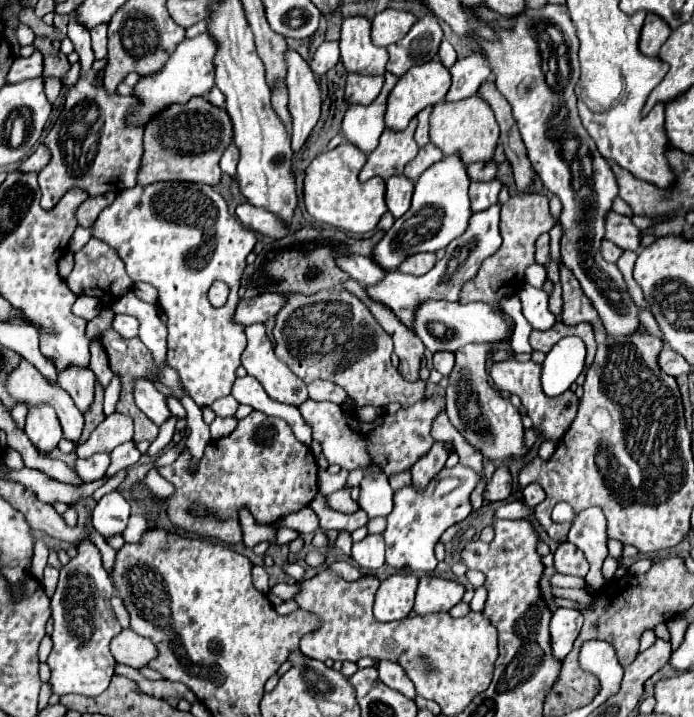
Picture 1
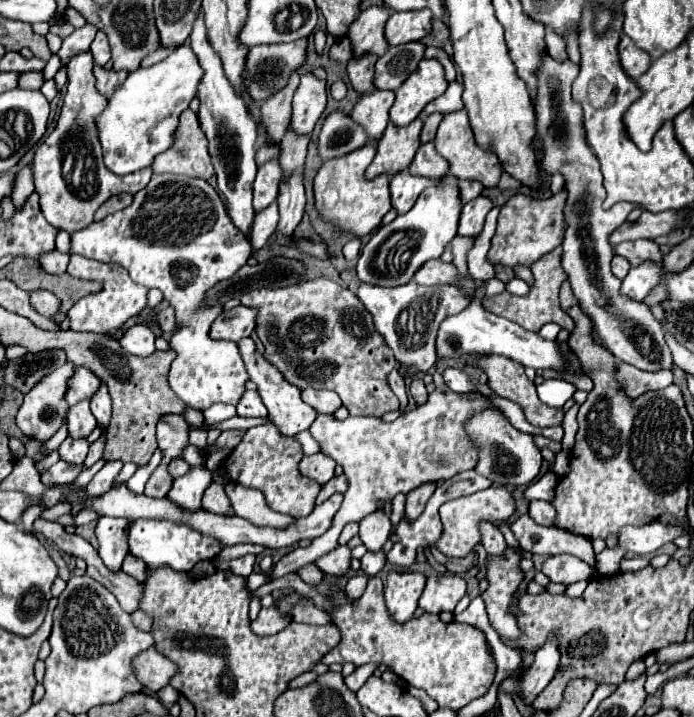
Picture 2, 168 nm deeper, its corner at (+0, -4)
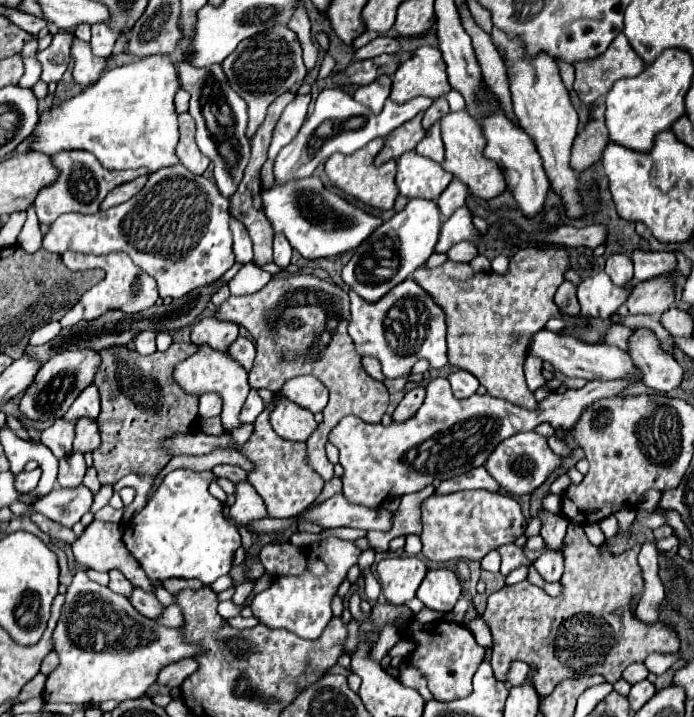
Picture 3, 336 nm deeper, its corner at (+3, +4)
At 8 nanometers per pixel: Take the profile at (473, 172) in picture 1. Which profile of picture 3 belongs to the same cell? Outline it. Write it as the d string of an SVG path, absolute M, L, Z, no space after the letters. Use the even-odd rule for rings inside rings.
M454 179L454 181L446 187L446 191L444 191L444 193L438 197L438 201L436 201L436 205L438 205L438 209L440 209L440 213L442 213L444 219L448 219L458 207L464 207L464 203L466 203L466 193L468 193L466 185L464 185L462 181L458 181L458 179Z

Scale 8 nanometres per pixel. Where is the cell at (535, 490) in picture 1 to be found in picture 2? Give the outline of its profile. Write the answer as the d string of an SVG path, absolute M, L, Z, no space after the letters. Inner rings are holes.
M539 499L529 501L529 515L531 515L531 519L535 519L537 523L547 525L547 527L553 527L555 509L553 509L553 505L551 505L549 501L539 501Z

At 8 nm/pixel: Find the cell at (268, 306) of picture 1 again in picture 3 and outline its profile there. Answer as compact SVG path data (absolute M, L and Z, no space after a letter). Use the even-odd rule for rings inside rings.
M204 317L192 325L190 339L194 345L208 345L216 351L226 351L226 347L238 337L238 325L216 321L210 317Z

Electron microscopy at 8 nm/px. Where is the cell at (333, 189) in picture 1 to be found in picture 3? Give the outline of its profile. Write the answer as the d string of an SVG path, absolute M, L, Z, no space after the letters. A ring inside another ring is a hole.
M374 139L366 147L358 149L352 155L334 153L326 161L326 175L346 195L356 197L356 199L360 199L362 203L366 203L370 207L392 209L394 203L396 203L396 197L398 197L398 187L396 187L396 181L394 181L394 177L396 177L396 161L388 161L388 163L380 165L380 167L374 165L374 157L382 149L382 145L384 145L384 139Z

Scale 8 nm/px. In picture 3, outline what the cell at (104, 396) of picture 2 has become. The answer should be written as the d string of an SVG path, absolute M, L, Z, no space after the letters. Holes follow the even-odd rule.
M82 419L82 423L76 423L74 429L74 453L92 453L100 447L100 435L96 421L90 423L90 419Z

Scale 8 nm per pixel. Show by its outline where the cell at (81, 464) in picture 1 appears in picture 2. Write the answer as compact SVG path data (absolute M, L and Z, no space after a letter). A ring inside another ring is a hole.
M57 461L53 467L49 467L49 471L41 477L41 481L45 485L63 485L63 483L73 483L77 479L77 475L85 469L85 465L73 465L67 461Z

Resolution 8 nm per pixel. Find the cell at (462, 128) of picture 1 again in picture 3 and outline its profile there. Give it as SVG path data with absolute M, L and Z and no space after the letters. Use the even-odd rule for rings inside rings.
M466 111L448 113L444 119L440 119L440 123L442 123L442 139L446 145L446 161L442 167L454 177L462 179L462 183L470 189L472 195L486 201L492 197L498 197L506 189L506 183L502 179L500 167L494 161L484 157L486 139L482 133L482 125L476 119L470 119Z

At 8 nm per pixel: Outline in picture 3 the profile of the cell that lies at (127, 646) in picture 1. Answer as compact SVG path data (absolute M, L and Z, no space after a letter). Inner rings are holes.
M182 659L182 663L172 663L170 667L166 667L166 671L158 675L158 683L166 687L180 687L182 681L188 679L196 669L198 669L196 659Z

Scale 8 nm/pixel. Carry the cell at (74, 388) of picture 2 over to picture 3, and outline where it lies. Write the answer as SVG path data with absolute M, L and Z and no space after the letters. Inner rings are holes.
M90 385L86 387L86 391L82 391L82 395L78 395L78 399L72 403L68 413L64 415L64 419L66 421L78 421L82 417L98 419L98 413L100 413L100 395L96 385Z

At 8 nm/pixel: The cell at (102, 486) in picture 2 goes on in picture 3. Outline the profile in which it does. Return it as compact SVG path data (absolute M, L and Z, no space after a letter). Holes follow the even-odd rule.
M84 485L78 487L78 491L66 491L62 487L56 487L48 495L32 503L30 513L42 513L52 521L58 521L66 527L74 527L80 517L90 509L92 497L94 495Z

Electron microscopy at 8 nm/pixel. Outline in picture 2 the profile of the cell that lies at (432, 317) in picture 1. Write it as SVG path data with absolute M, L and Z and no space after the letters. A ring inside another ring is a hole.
M483 285L477 289L475 301L469 303L467 309L463 309L457 315L445 317L439 325L437 331L437 355L441 359L453 359L453 357L461 357L461 355L503 355L509 357L525 367L533 367L533 369L565 369L565 359L559 353L557 341L547 341L543 337L539 337L537 333L525 331L521 329L517 323L505 319L505 317L497 317L495 313L487 311L481 305L481 297L484 295Z

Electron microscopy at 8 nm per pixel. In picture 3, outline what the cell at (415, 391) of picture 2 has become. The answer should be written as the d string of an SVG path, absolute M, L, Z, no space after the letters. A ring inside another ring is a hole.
M414 387L412 391L408 391L404 395L404 399L398 403L398 407L392 413L392 421L394 423L404 423L406 419L414 417L414 413L420 409L422 401L424 401L424 387Z

